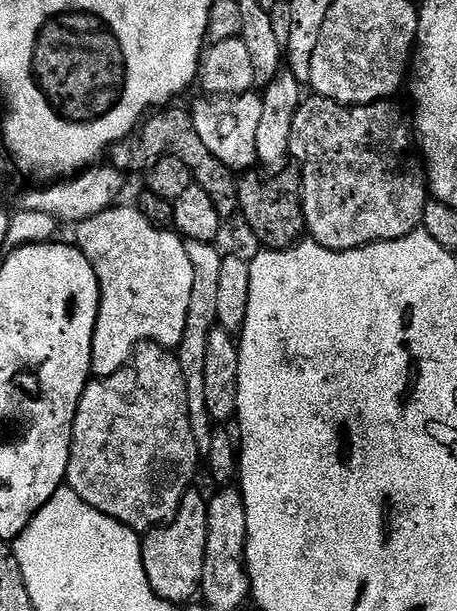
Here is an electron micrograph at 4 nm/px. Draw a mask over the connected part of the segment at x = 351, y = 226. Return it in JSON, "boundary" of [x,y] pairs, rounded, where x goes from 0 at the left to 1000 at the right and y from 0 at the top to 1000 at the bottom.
{"boundary":[[[683,154],[678,157],[681,162],[681,221],[672,221],[663,227],[663,234],[654,234],[654,231],[639,232],[637,236],[637,254],[643,259],[654,259],[654,267],[663,272],[663,313],[659,311],[659,331],[663,334],[663,362],[667,367],[667,378],[674,386],[687,396],[698,398],[711,408],[720,408],[722,411],[770,411],[772,408],[781,408],[783,404],[803,404],[810,398],[840,398],[842,394],[860,394],[862,391],[875,391],[877,388],[886,388],[895,381],[904,381],[906,378],[919,376],[926,370],[926,350],[930,349],[930,336],[939,331],[939,301],[934,296],[934,277],[921,259],[919,249],[912,245],[910,236],[904,232],[904,208],[895,200],[895,188],[880,182],[877,177],[864,170],[864,165],[840,165],[834,169],[801,169],[799,172],[790,172],[788,175],[764,175],[755,169],[740,169],[737,165],[729,165],[726,162],[713,162],[711,159],[702,159],[694,154]]]}

